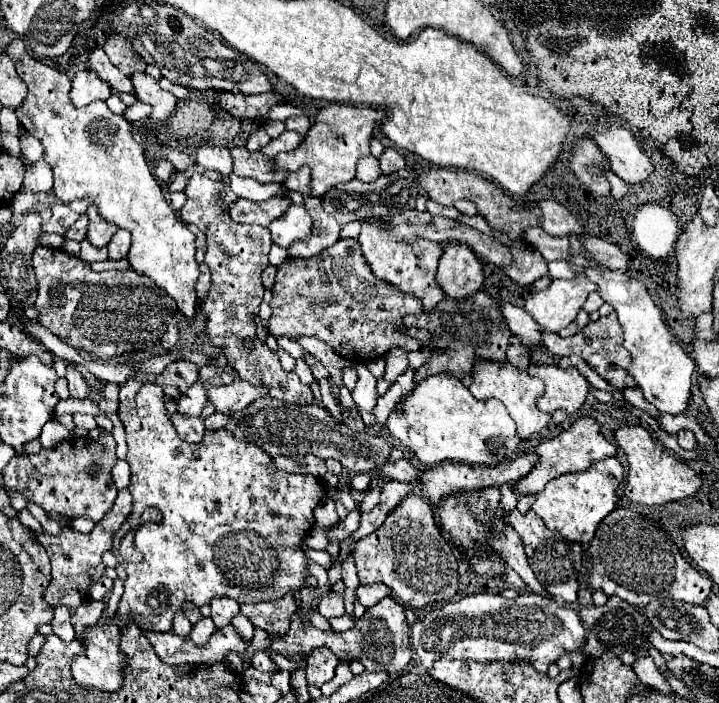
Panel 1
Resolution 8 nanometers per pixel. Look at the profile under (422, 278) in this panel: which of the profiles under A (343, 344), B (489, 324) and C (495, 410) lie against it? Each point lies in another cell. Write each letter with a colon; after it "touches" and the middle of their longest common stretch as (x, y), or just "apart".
A: touches (386, 281)
B: touches (435, 306)
C: apart

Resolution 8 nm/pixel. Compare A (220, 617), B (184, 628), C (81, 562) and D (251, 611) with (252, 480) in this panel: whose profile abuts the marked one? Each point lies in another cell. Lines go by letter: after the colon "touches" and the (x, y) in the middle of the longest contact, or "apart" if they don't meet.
A: touches (225, 596)
B: touches (174, 619)
C: touches (125, 518)
D: touches (267, 601)

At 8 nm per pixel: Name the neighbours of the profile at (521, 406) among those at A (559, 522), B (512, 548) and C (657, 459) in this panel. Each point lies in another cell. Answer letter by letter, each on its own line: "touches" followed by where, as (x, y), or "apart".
A: apart
B: apart
C: apart

